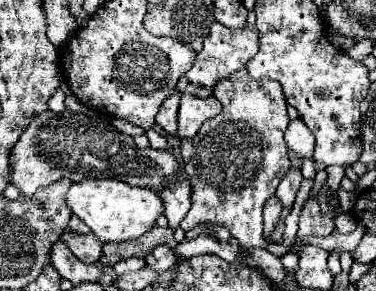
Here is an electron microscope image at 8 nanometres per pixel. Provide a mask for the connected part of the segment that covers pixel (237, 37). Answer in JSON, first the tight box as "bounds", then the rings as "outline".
{"bounds":[177,23,259,97],"outline":[[[213,23],[211,33],[203,41],[203,49],[197,53],[197,59],[195,59],[193,67],[179,79],[177,89],[181,93],[189,93],[189,95],[195,95],[195,97],[209,97],[219,79],[223,79],[223,77],[231,75],[233,71],[245,67],[245,63],[257,51],[259,51],[259,37],[253,29],[249,29],[249,27],[229,29],[229,27],[223,27],[219,23]]]}

